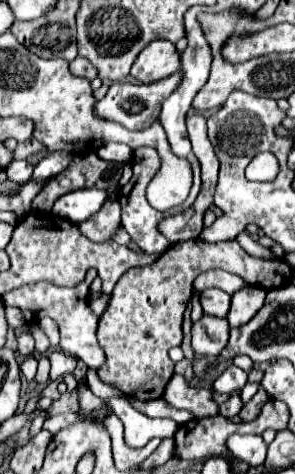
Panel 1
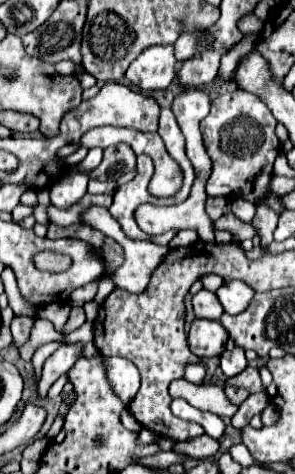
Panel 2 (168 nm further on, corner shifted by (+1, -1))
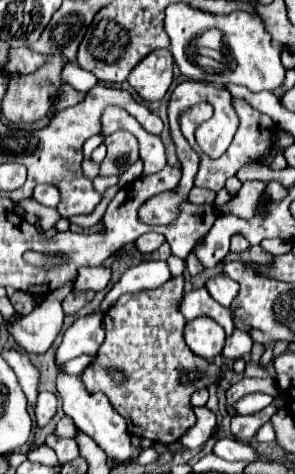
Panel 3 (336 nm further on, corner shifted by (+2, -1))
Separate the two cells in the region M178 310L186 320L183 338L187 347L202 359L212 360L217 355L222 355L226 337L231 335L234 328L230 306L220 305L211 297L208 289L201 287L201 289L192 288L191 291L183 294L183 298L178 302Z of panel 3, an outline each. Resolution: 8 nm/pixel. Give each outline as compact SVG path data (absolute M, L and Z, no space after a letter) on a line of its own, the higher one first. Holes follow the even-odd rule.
M205 287L192 288L191 291L183 294L183 298L178 302L178 310L186 322L207 316L223 327L226 337L233 332L234 318L230 306L225 307L217 303Z
M201 316L186 322L183 338L187 347L202 359L212 360L222 355L226 332L214 319Z

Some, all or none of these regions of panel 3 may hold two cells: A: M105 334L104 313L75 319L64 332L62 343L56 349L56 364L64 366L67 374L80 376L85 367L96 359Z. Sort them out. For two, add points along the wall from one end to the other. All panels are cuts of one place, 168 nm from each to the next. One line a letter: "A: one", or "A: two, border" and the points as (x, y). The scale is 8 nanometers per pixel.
A: two, border (95, 354), (84, 353), (70, 358), (63, 365)

